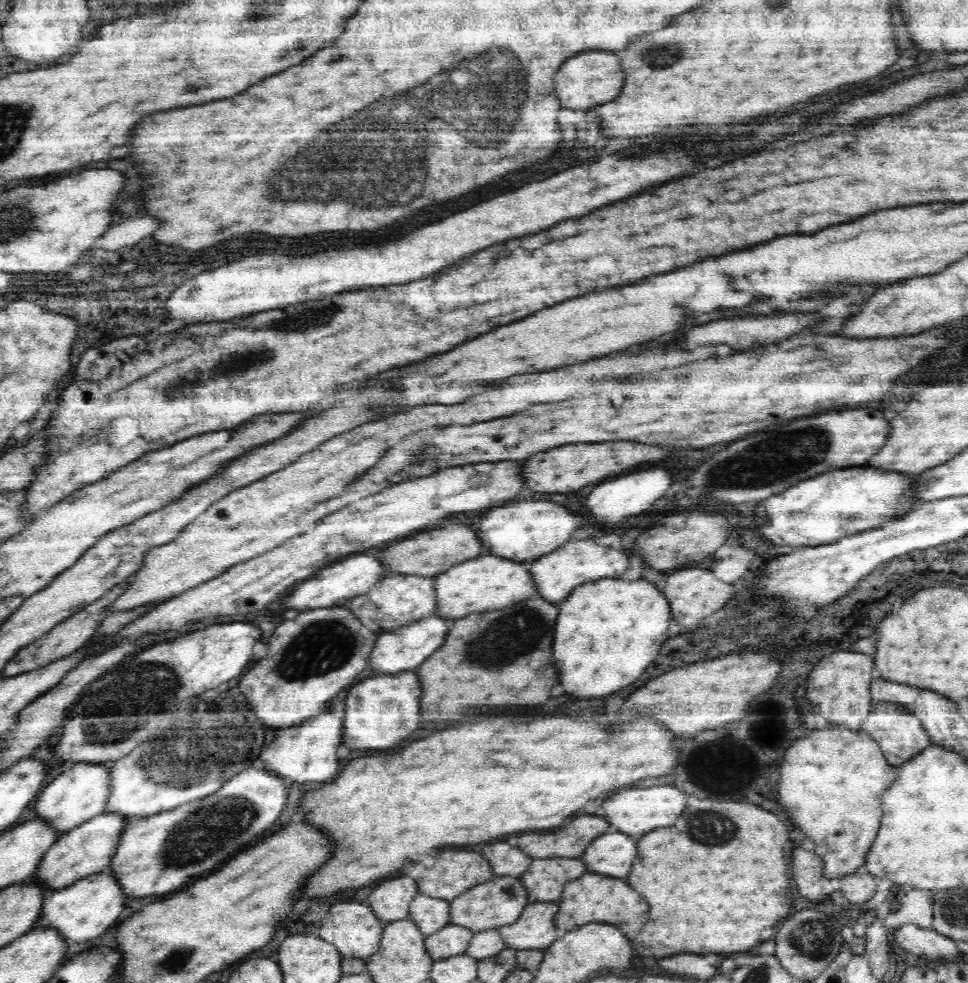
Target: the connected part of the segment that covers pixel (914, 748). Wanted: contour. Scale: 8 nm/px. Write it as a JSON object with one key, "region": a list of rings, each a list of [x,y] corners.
{"region":[[[884,701],[876,706],[876,710],[869,713],[861,730],[873,738],[882,750],[885,759],[890,765],[897,768],[931,746],[929,734],[922,728],[922,722],[918,718],[911,713],[902,712]]]}

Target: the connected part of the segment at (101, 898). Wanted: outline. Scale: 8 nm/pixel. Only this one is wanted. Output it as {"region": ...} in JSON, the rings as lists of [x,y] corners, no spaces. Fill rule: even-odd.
{"region":[[[108,869],[106,872],[77,880],[65,889],[50,891],[44,897],[42,912],[36,922],[38,927],[56,929],[66,942],[87,942],[92,938],[102,936],[110,926],[116,923],[116,918],[122,914],[124,907],[124,891],[122,885]]]}

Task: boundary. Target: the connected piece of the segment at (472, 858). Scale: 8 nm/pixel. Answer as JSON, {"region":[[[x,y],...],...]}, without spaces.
{"region":[[[442,850],[442,856],[440,856],[440,852],[436,852],[434,856],[422,854],[418,862],[404,866],[402,872],[416,880],[420,894],[426,894],[432,898],[442,898],[449,902],[458,894],[465,893],[466,890],[472,888],[474,884],[488,882],[494,876],[490,870],[490,864],[482,858],[482,854],[468,852],[468,850]]]}

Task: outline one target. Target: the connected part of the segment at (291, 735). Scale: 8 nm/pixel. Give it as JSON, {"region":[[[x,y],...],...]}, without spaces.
{"region":[[[327,708],[324,714],[306,719],[300,726],[282,728],[276,740],[268,746],[266,752],[262,752],[264,769],[270,773],[282,777],[284,782],[324,782],[336,776],[338,772],[338,748],[343,745],[342,740],[342,718],[332,713]]]}

